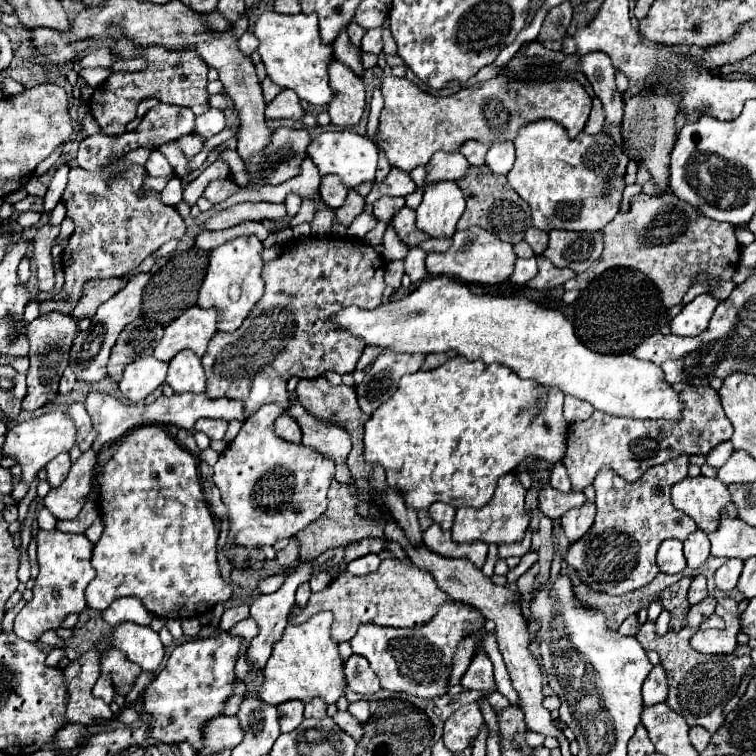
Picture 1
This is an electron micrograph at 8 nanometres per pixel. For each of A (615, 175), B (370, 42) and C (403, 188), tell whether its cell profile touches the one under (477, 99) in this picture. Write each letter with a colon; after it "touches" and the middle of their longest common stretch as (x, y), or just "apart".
A: touches (554, 121)
B: apart
C: touches (401, 168)

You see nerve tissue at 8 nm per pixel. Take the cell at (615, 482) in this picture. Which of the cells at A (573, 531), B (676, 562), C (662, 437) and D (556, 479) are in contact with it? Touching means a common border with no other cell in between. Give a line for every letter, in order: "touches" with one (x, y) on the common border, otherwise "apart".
A: touches (589, 527)
B: touches (658, 548)
C: touches (642, 474)
D: apart

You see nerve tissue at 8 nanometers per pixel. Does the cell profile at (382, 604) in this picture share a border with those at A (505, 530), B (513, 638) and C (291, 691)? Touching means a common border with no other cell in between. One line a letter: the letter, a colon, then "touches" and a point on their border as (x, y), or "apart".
A: apart
B: touches (433, 578)
C: touches (317, 613)

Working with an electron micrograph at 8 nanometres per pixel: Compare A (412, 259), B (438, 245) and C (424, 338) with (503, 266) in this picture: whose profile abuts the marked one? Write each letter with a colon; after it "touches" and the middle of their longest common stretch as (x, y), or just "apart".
A: touches (425, 265)
B: touches (444, 250)
C: touches (450, 277)

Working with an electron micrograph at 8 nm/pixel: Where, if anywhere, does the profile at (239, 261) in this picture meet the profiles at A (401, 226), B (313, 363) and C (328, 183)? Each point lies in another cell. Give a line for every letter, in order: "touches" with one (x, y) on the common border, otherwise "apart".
A: apart
B: touches (253, 307)
C: apart

